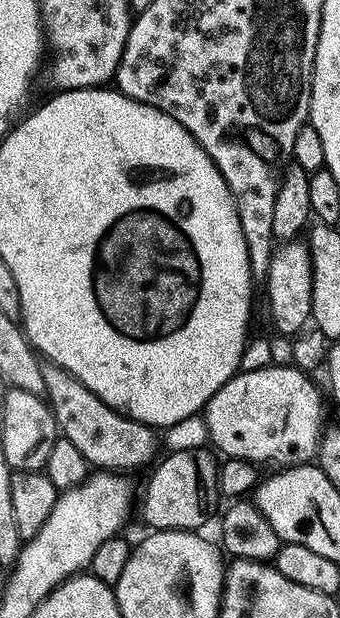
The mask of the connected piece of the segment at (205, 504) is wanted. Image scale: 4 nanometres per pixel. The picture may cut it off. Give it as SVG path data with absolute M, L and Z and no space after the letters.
M208 446L169 451L166 456L161 464L158 462L152 468L154 471L145 483L145 492L142 495L140 492L141 519L150 523L150 528L159 531L197 531L208 521L213 506L219 500L218 456Z

